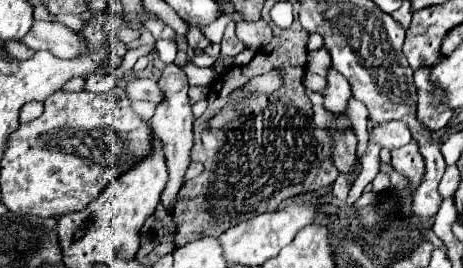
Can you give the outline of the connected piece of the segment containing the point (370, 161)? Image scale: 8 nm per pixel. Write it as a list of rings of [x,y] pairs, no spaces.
[[[370,136],[368,148],[366,148],[364,156],[360,158],[362,170],[360,170],[354,186],[350,188],[350,194],[348,194],[348,198],[346,198],[346,206],[352,206],[352,204],[360,198],[364,186],[366,186],[368,182],[372,182],[372,180],[376,178],[376,174],[380,172],[380,156],[378,156],[378,152],[380,152],[380,146],[378,146],[378,144],[372,140],[372,136]]]

